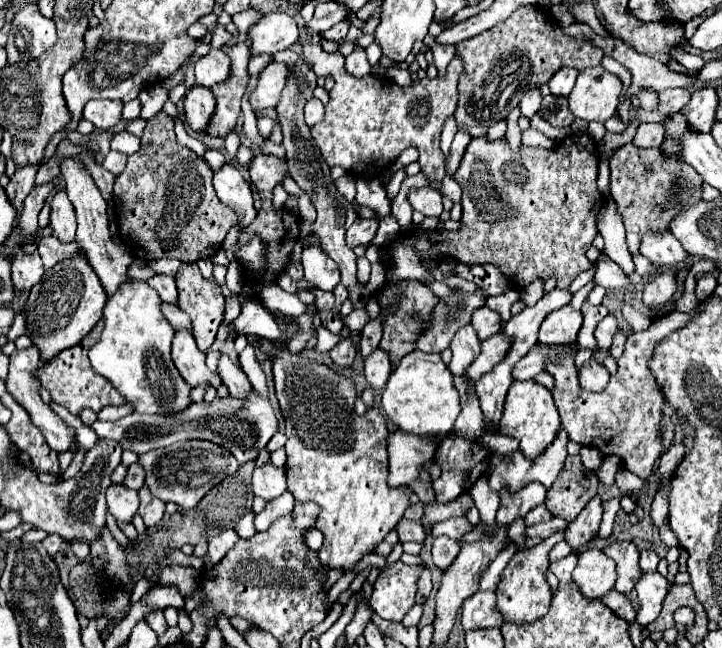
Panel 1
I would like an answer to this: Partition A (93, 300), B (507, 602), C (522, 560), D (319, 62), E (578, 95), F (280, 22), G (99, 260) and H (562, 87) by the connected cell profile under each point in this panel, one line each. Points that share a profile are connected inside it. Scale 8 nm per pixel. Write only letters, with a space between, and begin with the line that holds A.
A
B C
D
E
F
G
H

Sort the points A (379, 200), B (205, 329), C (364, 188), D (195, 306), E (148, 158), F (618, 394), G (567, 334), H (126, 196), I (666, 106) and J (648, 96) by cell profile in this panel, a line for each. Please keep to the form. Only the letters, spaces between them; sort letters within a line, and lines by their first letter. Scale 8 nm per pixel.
A C
B D
E H
F
G
I
J

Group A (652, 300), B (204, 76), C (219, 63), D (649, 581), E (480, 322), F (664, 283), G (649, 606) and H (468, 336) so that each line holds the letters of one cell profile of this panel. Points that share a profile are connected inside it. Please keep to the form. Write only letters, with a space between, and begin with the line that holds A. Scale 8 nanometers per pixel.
A F
B C
D G
E
H

